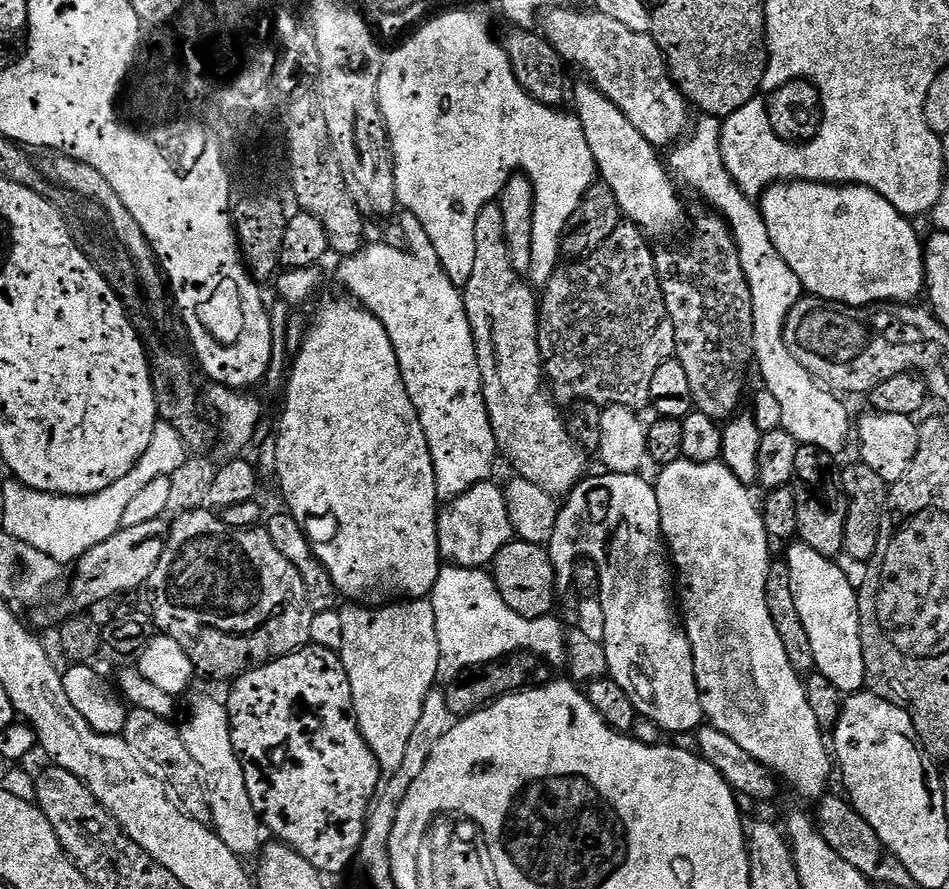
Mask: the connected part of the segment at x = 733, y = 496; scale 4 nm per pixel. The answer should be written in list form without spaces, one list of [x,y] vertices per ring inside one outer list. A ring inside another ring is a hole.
[[[680,459],[673,464],[663,465],[659,469],[660,477],[655,477],[654,487],[658,498],[658,510],[662,518],[662,534],[666,547],[670,553],[670,564],[674,569],[674,580],[678,585],[678,604],[682,609],[682,623],[690,638],[690,646],[694,654],[694,674],[698,682],[698,694],[702,702],[705,721],[711,727],[722,730],[726,738],[734,738],[750,758],[762,762],[773,776],[784,780],[792,788],[797,788],[804,796],[819,798],[825,795],[828,779],[834,776],[834,760],[830,755],[829,745],[826,743],[825,733],[818,726],[818,718],[814,718],[814,710],[810,710],[810,702],[806,702],[806,690],[801,673],[790,666],[790,658],[786,654],[786,646],[782,646],[782,638],[778,638],[778,630],[774,626],[774,618],[770,618],[770,610],[766,606],[766,578],[770,567],[770,553],[768,550],[768,535],[764,520],[760,517],[760,508],[752,501],[749,485],[739,480],[723,462],[714,464],[699,464]]]

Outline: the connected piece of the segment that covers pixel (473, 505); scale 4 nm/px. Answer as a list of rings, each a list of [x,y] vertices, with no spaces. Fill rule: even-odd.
[[[491,479],[483,480],[466,490],[466,494],[462,494],[457,500],[439,509],[436,529],[440,555],[457,568],[484,568],[491,565],[498,550],[502,550],[502,546],[514,539],[504,489],[499,483],[492,483]]]

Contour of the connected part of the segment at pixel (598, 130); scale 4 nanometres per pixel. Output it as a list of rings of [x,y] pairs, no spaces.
[[[583,83],[576,88],[574,114],[586,134],[586,146],[590,146],[590,154],[594,154],[599,179],[610,186],[610,190],[614,190],[614,198],[618,198],[621,213],[637,228],[652,238],[670,235],[679,226],[684,208],[676,197],[673,177],[665,161],[664,164],[660,161],[661,153],[656,145],[634,130],[626,114],[622,114],[622,110],[618,110],[612,100],[592,87],[591,83]]]

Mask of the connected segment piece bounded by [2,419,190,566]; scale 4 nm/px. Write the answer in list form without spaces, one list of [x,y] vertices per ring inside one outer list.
[[[157,419],[150,446],[146,446],[146,454],[138,458],[134,470],[130,470],[130,474],[118,478],[114,486],[106,486],[106,490],[98,494],[55,496],[49,492],[26,488],[19,482],[6,485],[2,488],[2,494],[6,498],[6,514],[2,517],[3,531],[34,546],[34,550],[40,550],[42,554],[50,554],[50,558],[54,558],[60,565],[71,565],[82,559],[86,550],[98,546],[98,542],[106,542],[106,538],[120,531],[122,514],[140,491],[156,478],[172,476],[189,458],[190,449],[182,434],[178,434],[178,430],[170,426],[170,422]]]

